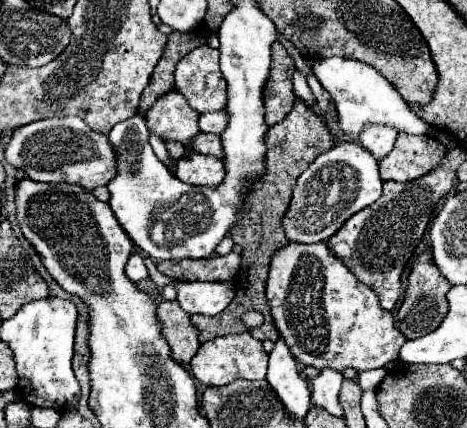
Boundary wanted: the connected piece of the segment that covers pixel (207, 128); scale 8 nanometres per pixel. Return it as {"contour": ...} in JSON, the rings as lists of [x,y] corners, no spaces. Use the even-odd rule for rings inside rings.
{"contour":[[[226,111],[204,113],[204,115],[200,115],[200,119],[198,119],[198,127],[200,127],[200,131],[204,131],[204,133],[218,133],[218,135],[220,135],[220,133],[226,129],[226,119],[228,119]]]}

